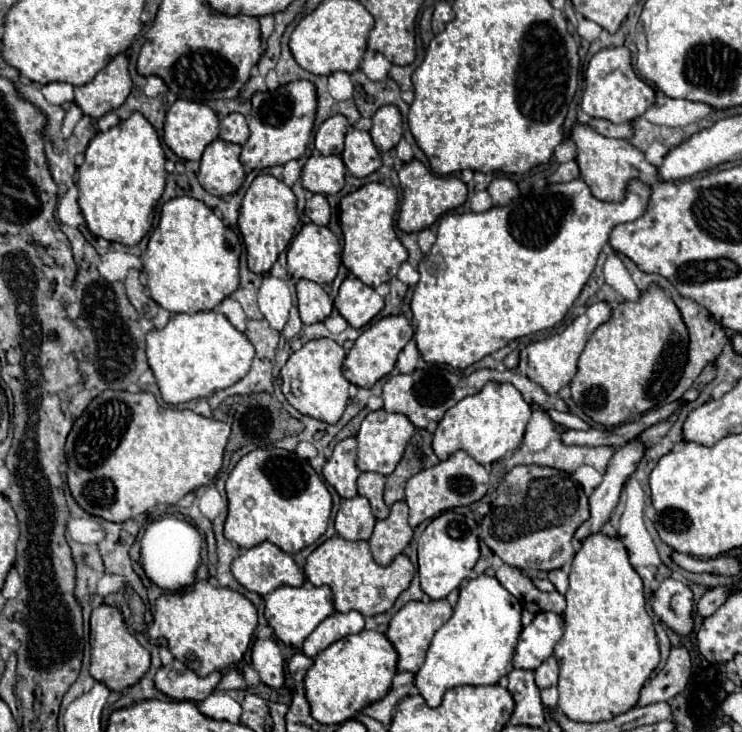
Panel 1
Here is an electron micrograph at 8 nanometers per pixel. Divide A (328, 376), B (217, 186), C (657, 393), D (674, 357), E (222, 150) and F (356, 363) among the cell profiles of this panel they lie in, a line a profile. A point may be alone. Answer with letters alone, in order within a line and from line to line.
A
B E
C D
F

